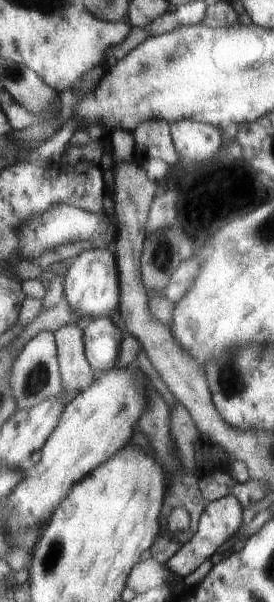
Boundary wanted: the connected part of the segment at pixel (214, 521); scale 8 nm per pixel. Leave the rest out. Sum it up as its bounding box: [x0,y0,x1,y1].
[165,495,243,578]

